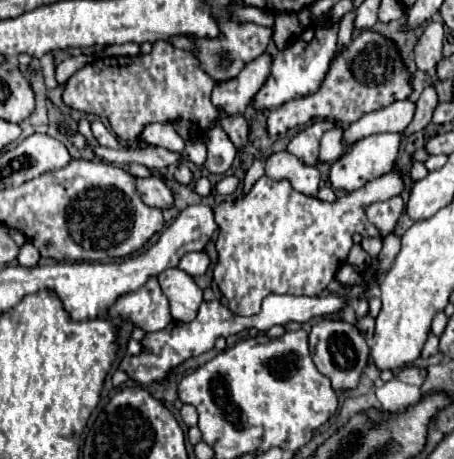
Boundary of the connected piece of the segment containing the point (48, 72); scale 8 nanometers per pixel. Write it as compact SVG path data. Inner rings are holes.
M45 54L41 60L41 70L43 70L43 78L45 78L45 86L47 88L55 88L57 80L55 80L55 64L53 64L53 54Z

